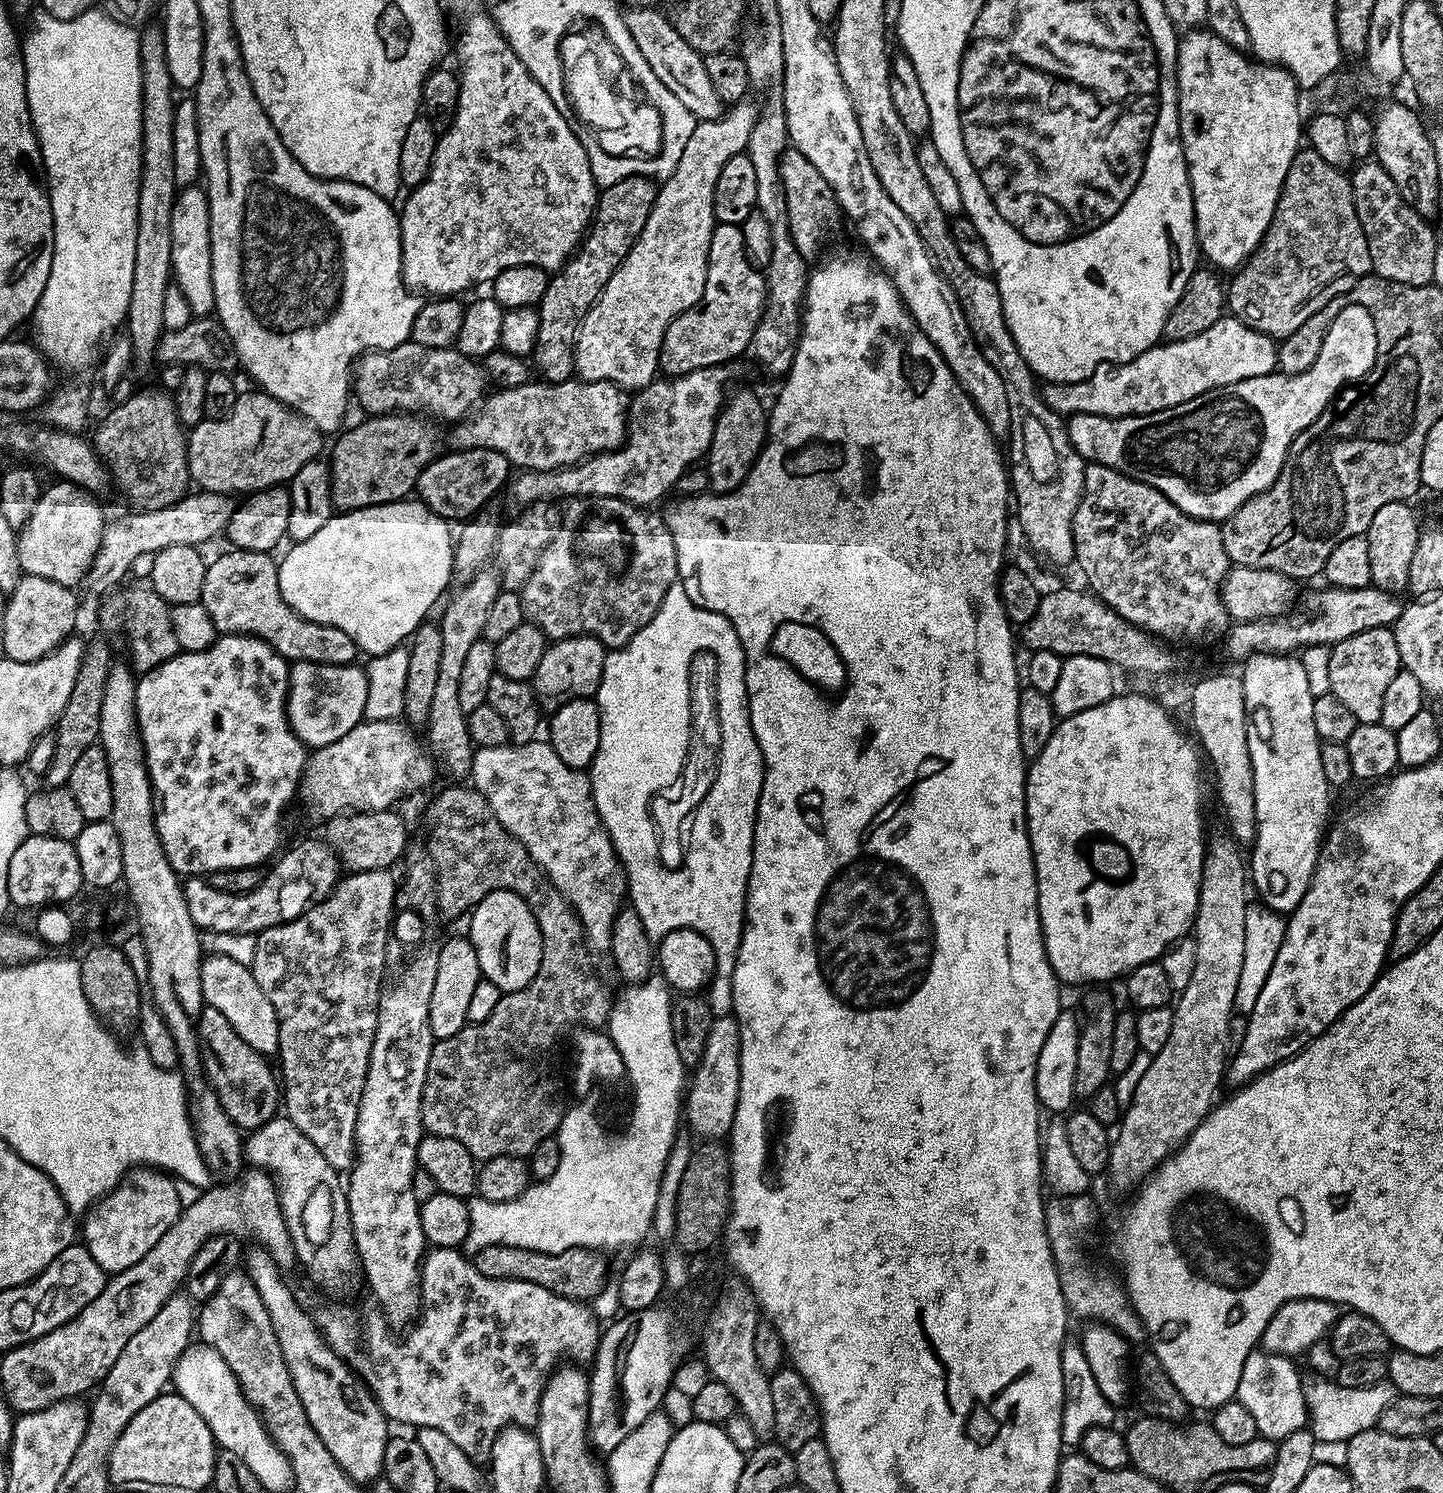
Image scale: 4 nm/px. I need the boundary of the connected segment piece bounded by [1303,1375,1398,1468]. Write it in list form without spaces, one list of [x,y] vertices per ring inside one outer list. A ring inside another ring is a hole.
[[[1324,1376],[1303,1377],[1304,1405],[1308,1410],[1307,1423],[1317,1440],[1313,1447],[1315,1464],[1330,1465],[1335,1468],[1347,1467],[1349,1460],[1348,1441],[1354,1434],[1371,1432],[1377,1427],[1382,1410],[1390,1406],[1397,1398],[1396,1387],[1381,1382],[1369,1388],[1347,1388],[1337,1384],[1335,1379]]]

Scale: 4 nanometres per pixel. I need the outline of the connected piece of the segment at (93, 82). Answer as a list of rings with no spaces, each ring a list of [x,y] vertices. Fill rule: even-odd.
[[[36,10],[31,13],[32,29],[28,33],[23,33],[22,36],[22,51],[24,53],[24,73],[26,74],[26,94],[28,95],[28,109],[32,115],[32,128],[36,131],[36,140],[40,144],[40,158],[42,161],[43,171],[46,173],[46,184],[50,189],[52,197],[52,221],[54,222],[54,250],[52,251],[52,261],[50,262],[50,278],[46,278],[46,286],[42,290],[42,298],[38,298],[38,306],[34,313],[34,321],[36,320],[36,336],[38,347],[45,357],[57,369],[69,368],[72,372],[84,372],[87,368],[95,369],[101,363],[102,353],[105,351],[106,345],[111,341],[112,337],[117,335],[116,328],[125,323],[128,318],[128,303],[130,302],[130,286],[132,285],[132,271],[134,270],[134,238],[136,237],[136,195],[138,194],[138,186],[140,185],[140,139],[142,138],[142,94],[140,93],[140,32],[131,24],[123,24],[114,18],[107,16],[105,12],[93,10],[83,12],[69,20],[62,18],[54,18],[51,14],[43,10]]]

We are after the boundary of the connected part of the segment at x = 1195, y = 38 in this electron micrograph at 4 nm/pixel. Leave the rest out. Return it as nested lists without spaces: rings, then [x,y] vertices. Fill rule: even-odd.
[[[1188,30],[1179,37],[1176,45],[1176,93],[1178,94],[1178,114],[1180,115],[1180,145],[1184,151],[1184,161],[1188,167],[1188,177],[1192,187],[1192,205],[1196,215],[1196,239],[1199,251],[1209,265],[1216,270],[1239,270],[1254,254],[1254,250],[1262,242],[1270,222],[1274,218],[1276,203],[1280,197],[1282,186],[1286,182],[1286,174],[1290,170],[1290,162],[1294,162],[1296,153],[1302,147],[1302,124],[1300,128],[1300,100],[1296,97],[1298,85],[1287,68],[1274,64],[1265,64],[1249,58],[1234,46],[1222,42],[1222,38],[1207,30]]]

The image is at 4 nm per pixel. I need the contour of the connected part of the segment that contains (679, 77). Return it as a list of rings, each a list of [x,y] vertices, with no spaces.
[[[655,7],[650,8],[628,8],[623,13],[626,30],[630,30],[630,38],[634,38],[634,46],[642,53],[642,58],[646,58],[646,63],[650,65],[650,70],[658,74],[658,82],[690,110],[690,114],[695,116],[697,121],[717,120],[726,111],[726,105],[722,98],[714,91],[714,86],[710,83],[710,78],[706,75],[704,56],[692,49],[689,44],[674,30],[671,19],[660,12],[656,12]]]

